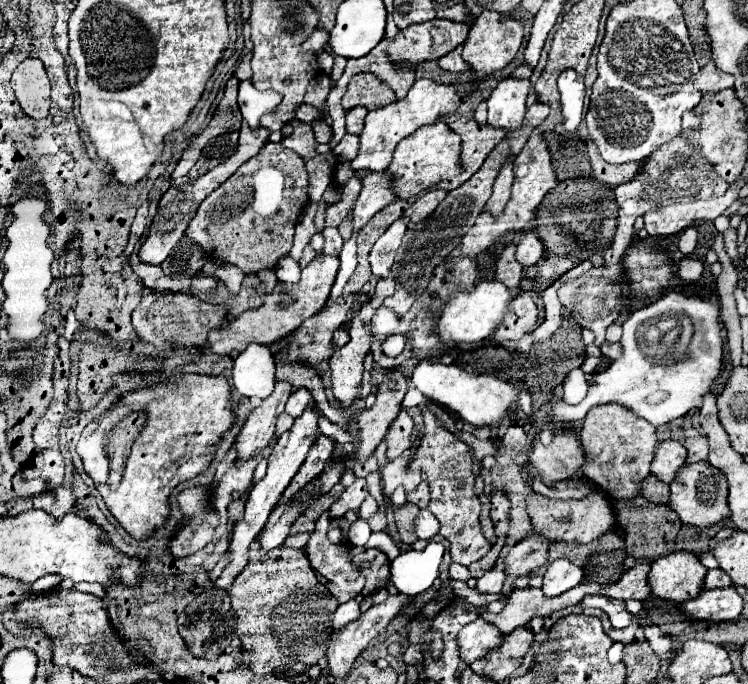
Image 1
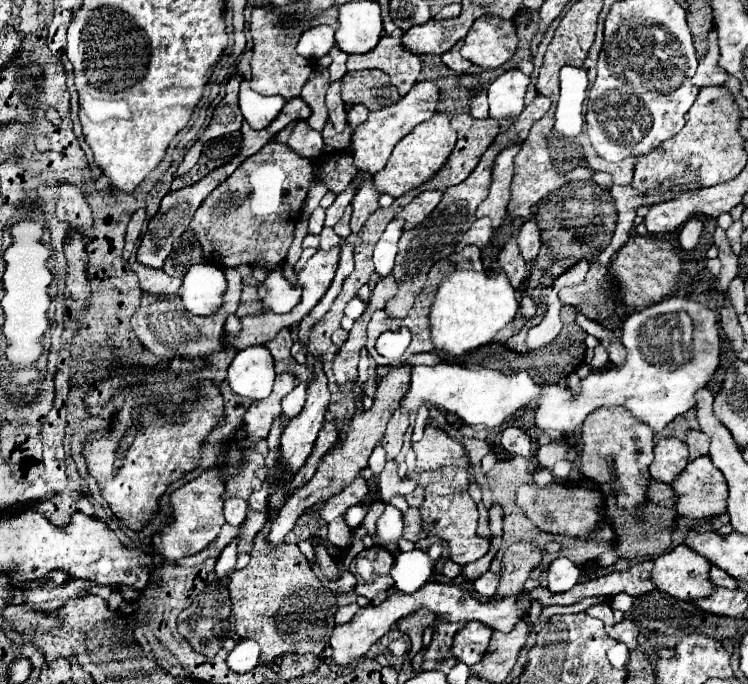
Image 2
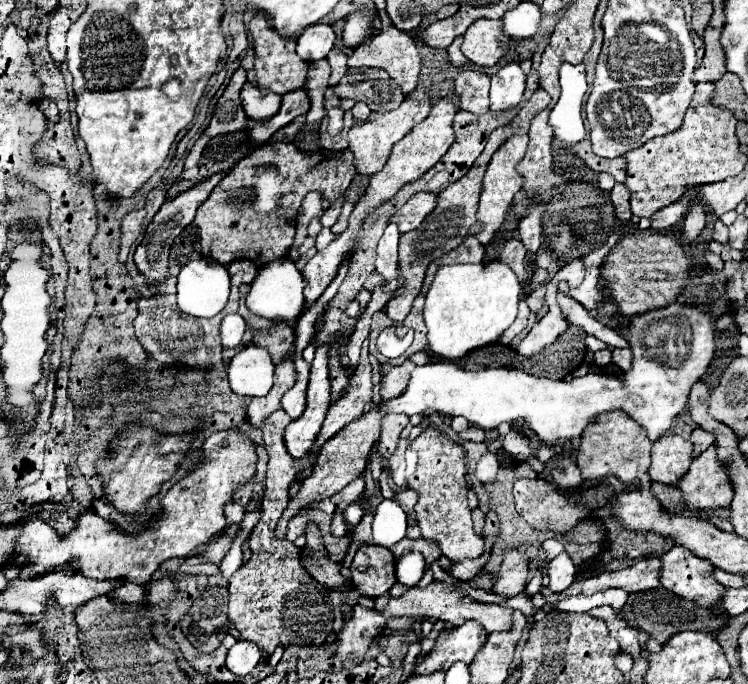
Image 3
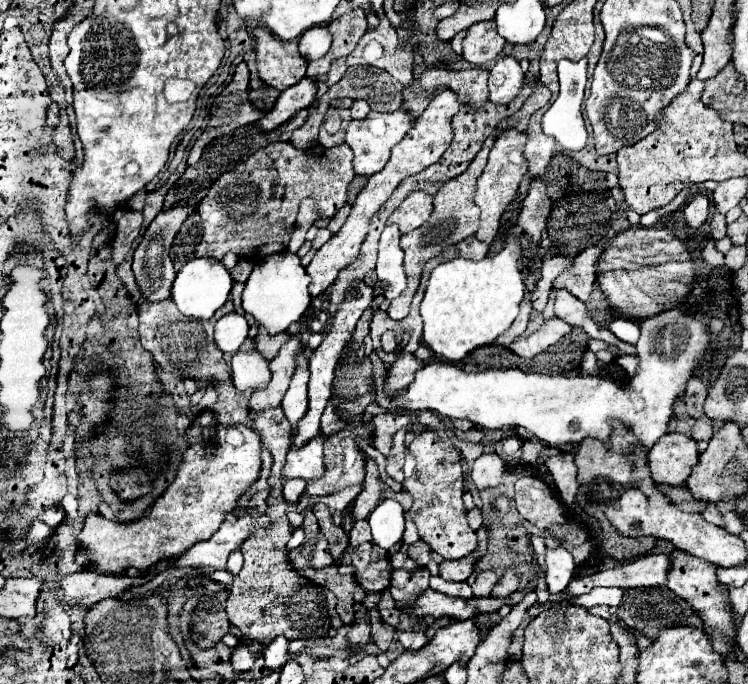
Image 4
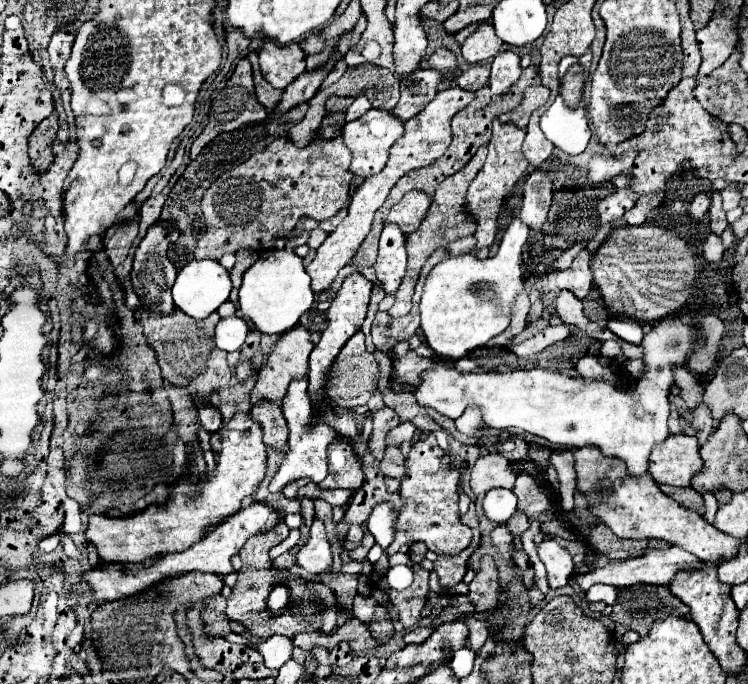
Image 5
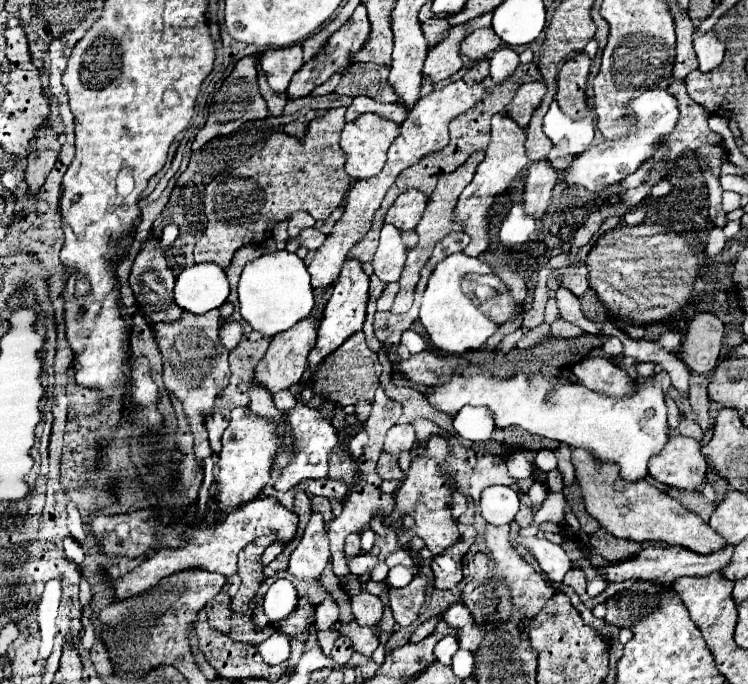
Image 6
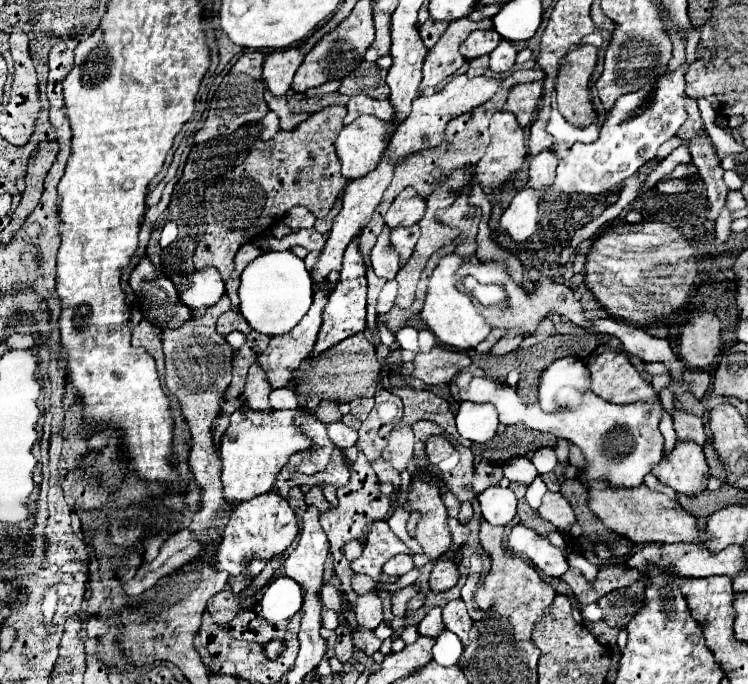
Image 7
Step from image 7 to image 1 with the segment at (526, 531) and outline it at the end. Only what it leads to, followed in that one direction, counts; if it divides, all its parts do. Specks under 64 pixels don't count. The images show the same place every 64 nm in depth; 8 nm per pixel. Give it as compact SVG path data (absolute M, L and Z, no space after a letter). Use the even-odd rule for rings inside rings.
M558 558L544 572L542 590L546 596L560 596L562 592L578 586L582 582L582 576L584 576L584 572L580 566L572 564L566 558Z

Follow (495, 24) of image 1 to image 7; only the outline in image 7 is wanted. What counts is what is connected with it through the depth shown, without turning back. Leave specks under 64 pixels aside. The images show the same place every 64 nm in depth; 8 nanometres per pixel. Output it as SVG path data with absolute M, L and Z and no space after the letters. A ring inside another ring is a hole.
M474 30L470 32L470 36L460 44L460 52L466 56L466 60L472 60L480 54L490 54L498 42L500 42L500 34L496 30Z

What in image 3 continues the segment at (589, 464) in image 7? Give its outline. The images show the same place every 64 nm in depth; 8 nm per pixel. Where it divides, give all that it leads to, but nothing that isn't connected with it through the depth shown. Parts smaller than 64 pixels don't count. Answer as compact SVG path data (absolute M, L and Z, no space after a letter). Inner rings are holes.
M680 302L646 312L630 320L632 336L628 344L634 352L632 370L622 376L588 372L582 378L552 380L526 374L522 370L486 368L470 372L454 362L430 362L416 366L404 394L380 408L382 414L402 412L406 416L434 410L444 416L464 416L472 426L494 430L502 422L524 422L538 438L556 446L562 440L582 436L586 426L602 412L622 410L638 422L650 442L658 440L672 424L674 416L688 404L688 392L706 372L716 344L712 318Z

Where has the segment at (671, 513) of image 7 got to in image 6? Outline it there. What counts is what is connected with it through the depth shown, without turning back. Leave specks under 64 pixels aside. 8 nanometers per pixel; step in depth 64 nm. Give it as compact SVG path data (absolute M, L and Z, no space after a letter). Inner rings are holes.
M572 450L572 464L576 470L576 482L582 488L584 504L590 516L594 516L602 528L606 528L616 538L626 538L634 542L650 542L662 540L666 544L678 544L684 548L692 548L694 552L716 552L724 546L724 540L712 532L708 522L698 518L694 512L686 510L676 498L652 488L646 480L638 480L636 484L628 484L618 478L618 468L614 464L600 466L594 456L586 450Z

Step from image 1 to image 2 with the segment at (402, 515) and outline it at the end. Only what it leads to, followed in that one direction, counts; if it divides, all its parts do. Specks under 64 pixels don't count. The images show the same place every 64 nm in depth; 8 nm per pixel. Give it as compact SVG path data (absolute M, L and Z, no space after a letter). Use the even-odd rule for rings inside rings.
M408 508L404 512L404 534L402 536L410 542L416 542L420 538L420 532L422 532L420 512L418 512L418 508Z

